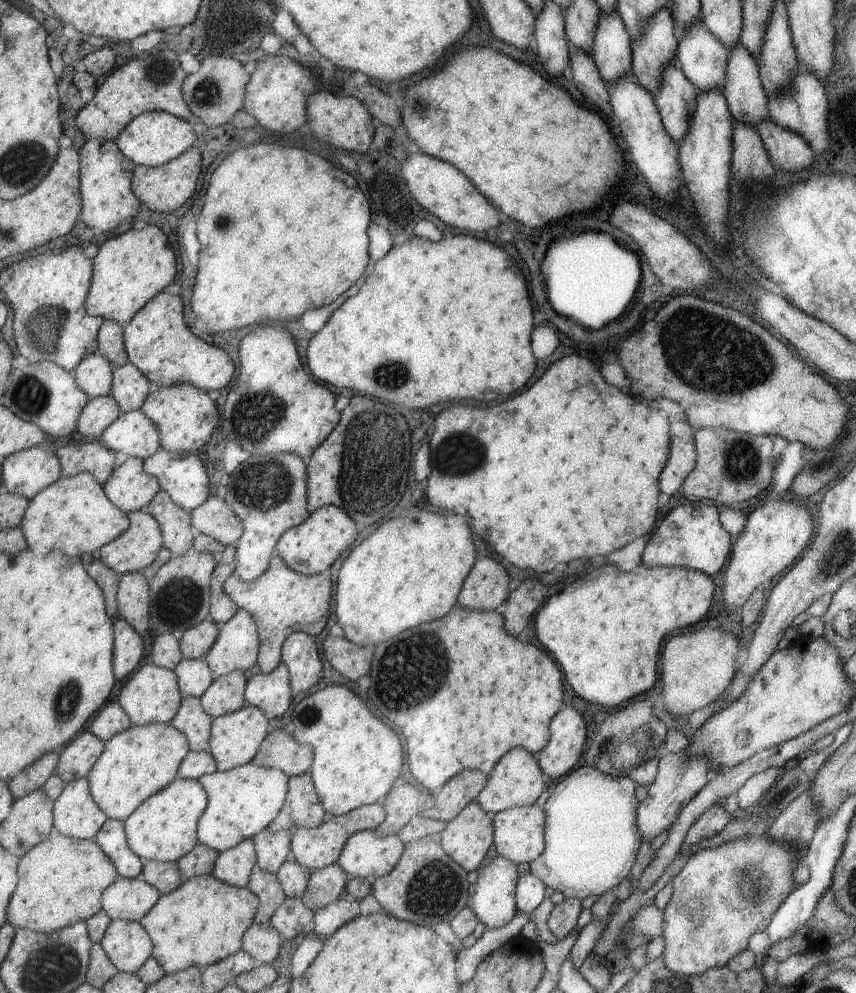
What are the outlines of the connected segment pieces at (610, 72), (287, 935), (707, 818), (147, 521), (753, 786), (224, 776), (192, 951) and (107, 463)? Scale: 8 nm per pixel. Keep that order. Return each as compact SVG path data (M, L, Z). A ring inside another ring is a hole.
M614 11L613 13L605 15L600 12L599 20L597 21L597 26L593 35L592 59L604 83L608 85L621 77L631 74L631 53L632 38L625 30L618 13Z
M285 897L271 915L269 923L283 940L289 940L310 928L313 914L300 898Z
M724 799L715 801L687 830L681 843L679 854L687 852L700 840L711 838L717 834L731 820L730 815L723 806Z
M137 509L126 515L128 527L98 548L99 560L119 576L145 568L162 547L158 522L150 514Z
M771 767L750 776L734 795L738 800L738 814L751 810L758 798L770 788L770 786L781 776L784 768Z
M254 764L215 771L198 778L207 795L205 810L196 824L196 840L213 850L224 851L267 828L283 806L288 789L288 776L279 769Z
M199 875L196 877L189 877L187 880L183 880L182 883L170 893L166 895L160 895L157 899L155 905L153 905L141 918L138 920L141 926L145 929L145 932L149 935L152 948L152 957L157 961L157 964L161 966L165 974L173 974L179 972L180 970L186 969L187 967L199 967L204 968L206 966L212 965L217 961L223 960L233 953L240 950L242 945L242 936L244 935L245 929L249 928L249 925L254 920L254 914L259 908L258 896L255 896L252 892L249 892L245 887L237 888L227 883L217 880L215 877L209 875Z
M99 440L85 444L67 444L53 448L63 477L72 477L79 473L89 473L102 485L109 480L115 462L113 450Z

